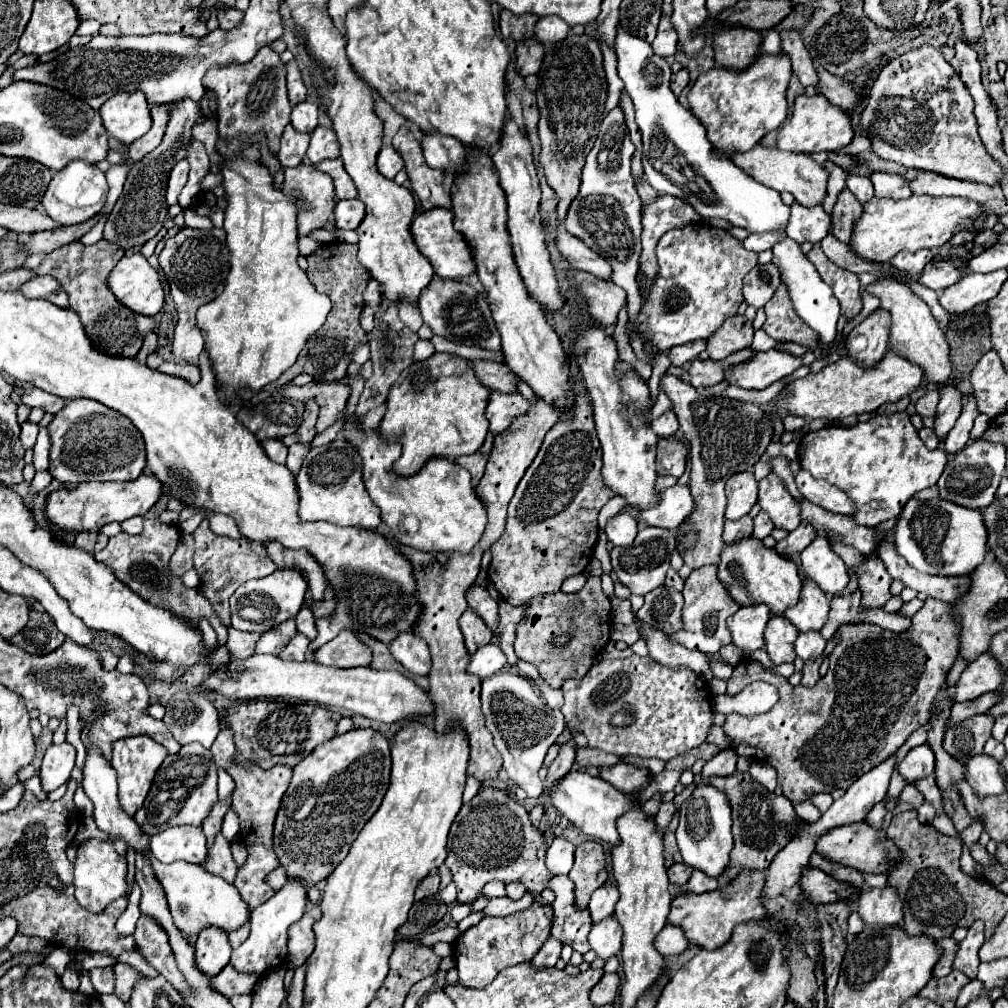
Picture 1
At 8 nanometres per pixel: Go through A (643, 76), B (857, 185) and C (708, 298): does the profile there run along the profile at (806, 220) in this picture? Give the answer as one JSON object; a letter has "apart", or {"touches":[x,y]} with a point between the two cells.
{"A":{"touches":[788,220]},"B":"apart","C":"apart"}

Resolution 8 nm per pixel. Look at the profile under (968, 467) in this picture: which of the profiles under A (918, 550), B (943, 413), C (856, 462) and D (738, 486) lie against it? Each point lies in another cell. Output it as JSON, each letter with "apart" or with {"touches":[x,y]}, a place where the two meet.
{"A":{"touches":[958,504]},"B":"apart","C":{"touches":[943,471]},"D":"apart"}

